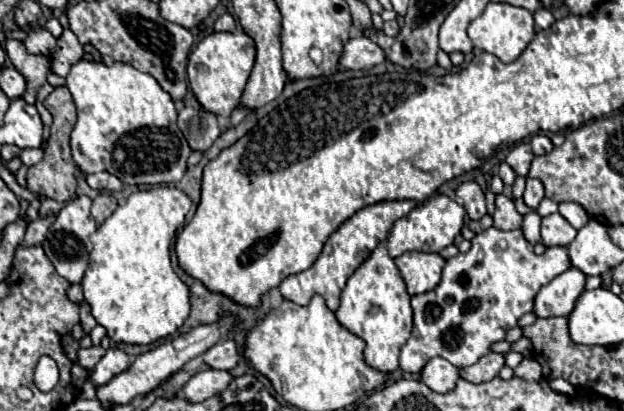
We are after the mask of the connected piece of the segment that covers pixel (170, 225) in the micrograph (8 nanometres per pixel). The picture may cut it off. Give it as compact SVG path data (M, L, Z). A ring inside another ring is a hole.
M151 186L147 190L133 192L123 206L119 206L91 236L93 250L89 254L89 268L83 276L83 294L91 304L91 314L101 324L109 338L127 344L151 344L159 338L173 334L191 308L189 286L175 274L171 266L171 242L177 230L183 226L187 212L191 210L191 198L175 186Z

